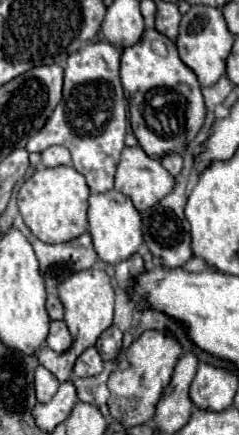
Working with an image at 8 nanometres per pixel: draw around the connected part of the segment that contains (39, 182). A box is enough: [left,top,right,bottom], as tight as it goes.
[17,167,89,243]

